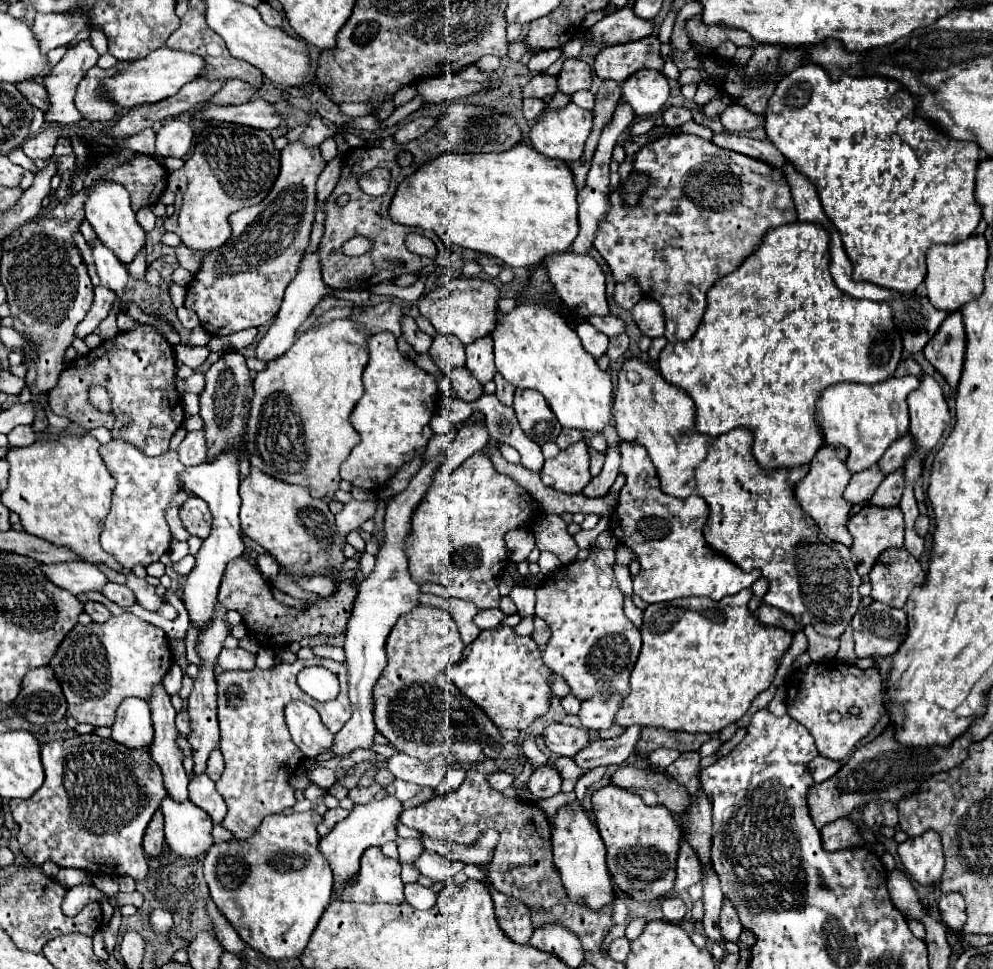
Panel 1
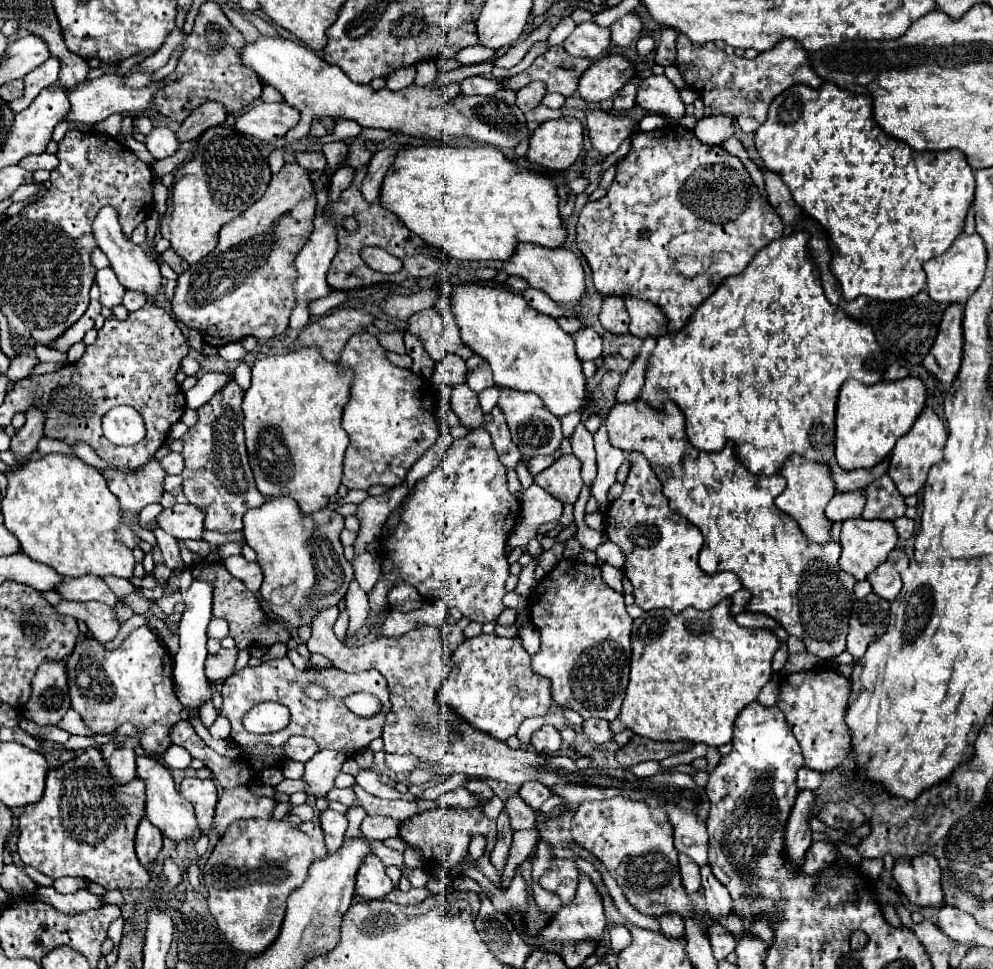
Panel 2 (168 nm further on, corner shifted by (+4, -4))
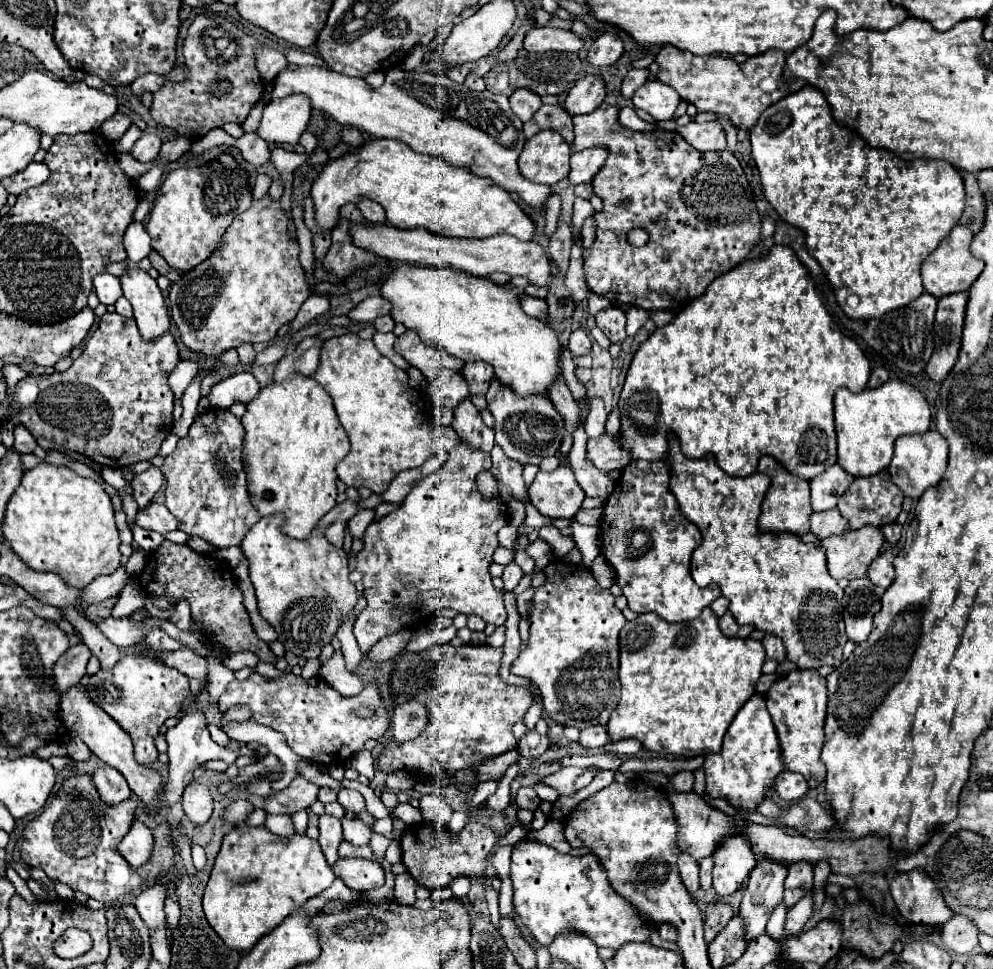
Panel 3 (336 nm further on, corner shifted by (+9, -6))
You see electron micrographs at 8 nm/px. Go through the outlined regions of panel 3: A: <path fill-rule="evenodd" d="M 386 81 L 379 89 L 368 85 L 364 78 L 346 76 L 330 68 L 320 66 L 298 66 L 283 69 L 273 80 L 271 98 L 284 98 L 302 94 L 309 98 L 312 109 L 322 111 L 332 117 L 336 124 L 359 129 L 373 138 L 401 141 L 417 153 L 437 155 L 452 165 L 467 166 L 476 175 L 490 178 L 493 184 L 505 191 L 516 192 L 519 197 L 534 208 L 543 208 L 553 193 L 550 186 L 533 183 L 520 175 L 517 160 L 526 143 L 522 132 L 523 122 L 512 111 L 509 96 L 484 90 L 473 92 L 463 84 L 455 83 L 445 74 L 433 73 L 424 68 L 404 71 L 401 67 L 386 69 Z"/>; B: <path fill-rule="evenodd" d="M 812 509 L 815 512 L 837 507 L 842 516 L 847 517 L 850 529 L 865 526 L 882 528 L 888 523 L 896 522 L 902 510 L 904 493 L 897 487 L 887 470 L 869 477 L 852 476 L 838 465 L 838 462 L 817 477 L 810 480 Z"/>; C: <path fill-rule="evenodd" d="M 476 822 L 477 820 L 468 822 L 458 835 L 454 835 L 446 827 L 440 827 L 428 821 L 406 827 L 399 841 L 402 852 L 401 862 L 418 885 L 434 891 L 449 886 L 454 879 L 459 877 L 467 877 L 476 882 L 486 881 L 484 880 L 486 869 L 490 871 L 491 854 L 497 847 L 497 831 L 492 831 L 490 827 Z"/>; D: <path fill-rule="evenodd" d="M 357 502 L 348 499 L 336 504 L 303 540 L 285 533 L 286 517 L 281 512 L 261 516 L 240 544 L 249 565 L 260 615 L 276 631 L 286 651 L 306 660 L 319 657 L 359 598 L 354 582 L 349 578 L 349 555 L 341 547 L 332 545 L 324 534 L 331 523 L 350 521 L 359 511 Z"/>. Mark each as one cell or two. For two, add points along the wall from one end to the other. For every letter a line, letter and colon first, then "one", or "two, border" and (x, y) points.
A: one
B: two, border (854, 477), (849, 487), (838, 500), (837, 506)
C: one
D: one

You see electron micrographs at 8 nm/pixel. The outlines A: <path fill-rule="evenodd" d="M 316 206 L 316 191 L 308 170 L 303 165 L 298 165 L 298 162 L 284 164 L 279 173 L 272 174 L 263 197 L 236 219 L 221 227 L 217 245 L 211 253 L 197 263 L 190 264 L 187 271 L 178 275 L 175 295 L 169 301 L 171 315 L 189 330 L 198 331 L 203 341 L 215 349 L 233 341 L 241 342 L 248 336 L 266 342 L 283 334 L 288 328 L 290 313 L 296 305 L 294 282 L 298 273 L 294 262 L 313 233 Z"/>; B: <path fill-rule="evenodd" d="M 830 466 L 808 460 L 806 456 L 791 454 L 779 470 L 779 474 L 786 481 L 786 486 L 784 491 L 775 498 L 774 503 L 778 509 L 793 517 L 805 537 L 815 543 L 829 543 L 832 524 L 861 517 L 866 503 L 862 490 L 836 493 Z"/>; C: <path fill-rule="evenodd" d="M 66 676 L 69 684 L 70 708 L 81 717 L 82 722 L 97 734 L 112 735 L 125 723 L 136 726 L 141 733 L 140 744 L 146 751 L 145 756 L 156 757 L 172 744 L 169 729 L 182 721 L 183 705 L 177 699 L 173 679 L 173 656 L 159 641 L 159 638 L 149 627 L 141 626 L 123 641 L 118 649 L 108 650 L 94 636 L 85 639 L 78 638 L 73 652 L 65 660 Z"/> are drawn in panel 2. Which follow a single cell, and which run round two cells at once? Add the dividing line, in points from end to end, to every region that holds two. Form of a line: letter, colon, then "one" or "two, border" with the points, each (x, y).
A: one
B: two, border (836, 494), (828, 501), (823, 511), (824, 515), (832, 523)
C: one

